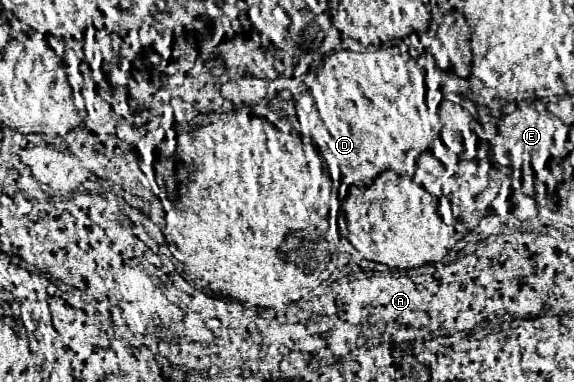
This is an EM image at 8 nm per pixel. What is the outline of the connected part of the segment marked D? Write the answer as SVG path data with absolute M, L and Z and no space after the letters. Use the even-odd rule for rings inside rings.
M399 47L367 53L339 51L329 55L313 69L311 77L305 79L305 91L297 97L297 123L299 133L307 137L323 157L329 175L345 187L367 187L387 169L393 169L399 177L411 179L417 159L425 151L431 151L435 139L425 105L423 69Z

